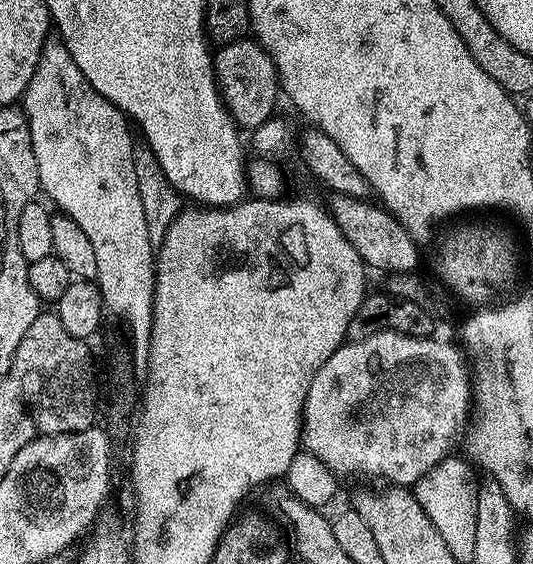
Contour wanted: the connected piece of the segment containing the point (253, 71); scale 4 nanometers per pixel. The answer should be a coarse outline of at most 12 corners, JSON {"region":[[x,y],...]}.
{"region":[[256,38],[218,46],[221,94],[238,128],[274,118],[281,78]]}

